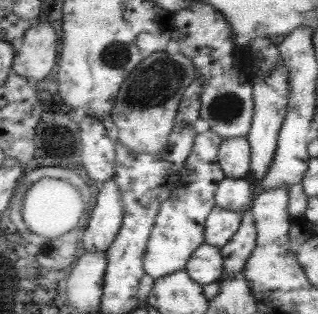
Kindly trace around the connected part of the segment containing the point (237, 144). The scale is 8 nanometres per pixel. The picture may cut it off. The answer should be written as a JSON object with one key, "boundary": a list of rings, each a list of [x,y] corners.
{"boundary":[[[247,136],[241,138],[223,138],[219,146],[218,159],[225,177],[250,177],[250,145]]]}

